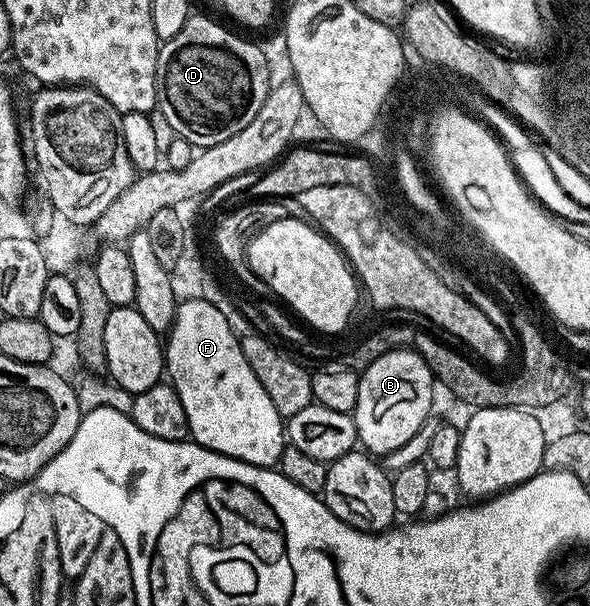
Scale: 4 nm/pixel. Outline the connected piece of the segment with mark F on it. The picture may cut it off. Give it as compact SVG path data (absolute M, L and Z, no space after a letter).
M181 299L166 333L163 350L166 376L182 402L182 410L186 410L191 439L223 456L259 468L276 468L286 447L286 420L274 410L274 402L270 402L270 394L262 390L262 382L254 378L254 370L250 370L250 362L246 362L246 354L240 349L240 338L230 330L225 309L203 299Z

